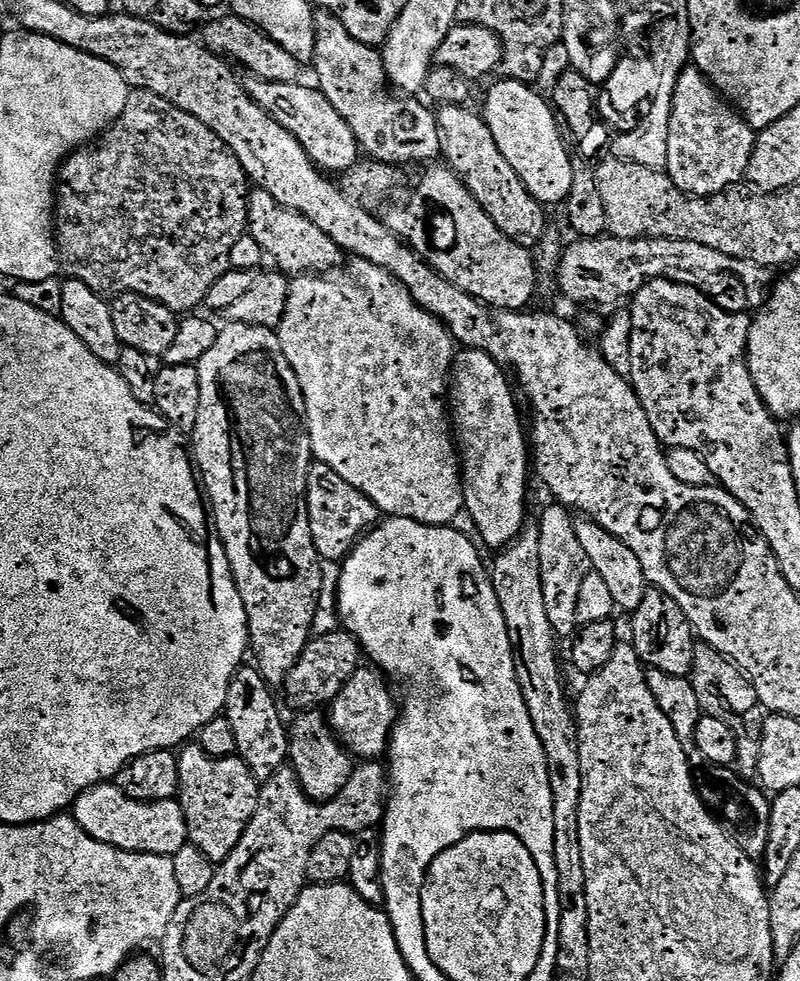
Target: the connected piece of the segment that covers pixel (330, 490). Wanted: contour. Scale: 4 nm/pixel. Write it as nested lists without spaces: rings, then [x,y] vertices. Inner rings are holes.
[[[319,462],[313,463],[308,472],[306,486],[308,499],[308,517],[310,534],[318,550],[321,561],[347,560],[352,549],[360,543],[362,537],[381,519],[380,507],[366,494],[362,494],[350,482],[346,482],[330,466]]]

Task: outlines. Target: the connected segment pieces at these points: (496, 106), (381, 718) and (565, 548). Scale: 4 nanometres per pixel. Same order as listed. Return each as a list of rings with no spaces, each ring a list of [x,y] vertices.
[[[503,78],[497,81],[484,100],[482,115],[488,129],[492,131],[498,150],[520,175],[524,189],[532,195],[533,200],[541,205],[563,205],[572,195],[574,183],[572,184],[572,160],[564,145],[565,133],[557,113],[551,103],[545,97],[543,100],[539,96],[541,93],[525,81]]]
[[[361,666],[344,682],[331,701],[331,727],[340,743],[353,757],[361,756],[361,761],[372,762],[383,757],[391,745],[392,731],[396,729],[398,719],[398,700],[396,696],[392,697],[391,686],[383,671],[372,666]]]
[[[552,502],[552,505],[540,516],[540,572],[542,594],[545,595],[546,614],[550,626],[557,637],[571,638],[576,635],[580,619],[578,618],[578,590],[590,571],[586,550],[578,542],[574,516],[565,505]]]

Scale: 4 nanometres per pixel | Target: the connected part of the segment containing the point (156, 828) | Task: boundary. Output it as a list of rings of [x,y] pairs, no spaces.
[[[115,783],[88,788],[72,803],[70,815],[80,831],[102,844],[111,844],[121,852],[139,852],[175,857],[189,839],[190,829],[184,810],[175,799],[141,802],[124,795]]]

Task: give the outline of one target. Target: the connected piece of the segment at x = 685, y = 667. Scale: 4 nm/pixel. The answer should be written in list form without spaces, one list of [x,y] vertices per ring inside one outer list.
[[[649,587],[645,591],[642,602],[631,613],[632,648],[631,651],[640,660],[641,665],[649,669],[656,668],[666,675],[687,677],[692,670],[694,650],[698,640],[688,623],[686,614],[665,592],[658,588]]]

